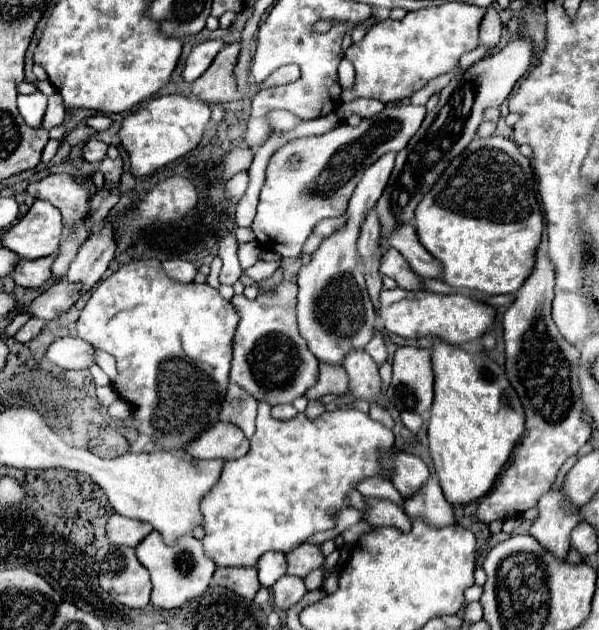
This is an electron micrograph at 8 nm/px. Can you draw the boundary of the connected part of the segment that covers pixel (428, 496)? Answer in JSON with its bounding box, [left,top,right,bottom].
[404,476,454,526]

